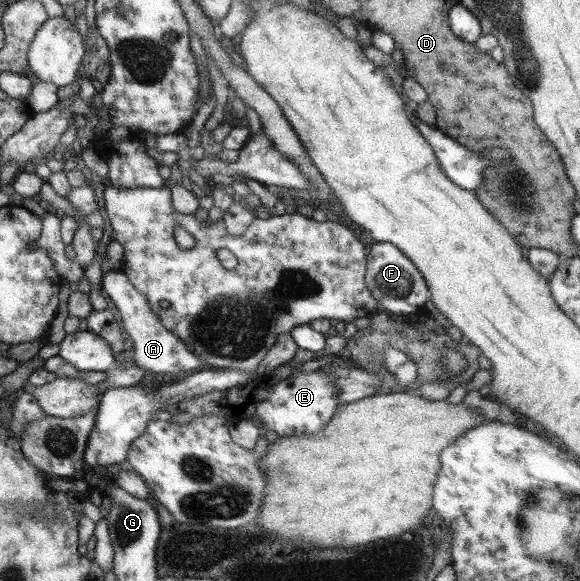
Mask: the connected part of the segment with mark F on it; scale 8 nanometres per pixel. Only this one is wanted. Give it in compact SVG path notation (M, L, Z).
M377 242L368 250L364 282L378 306L396 315L412 314L420 309L430 293L415 266L393 244Z

